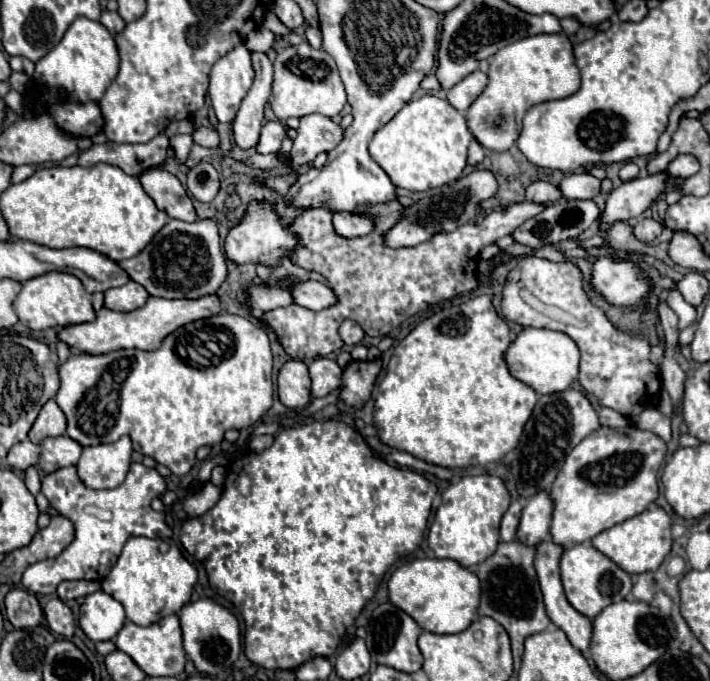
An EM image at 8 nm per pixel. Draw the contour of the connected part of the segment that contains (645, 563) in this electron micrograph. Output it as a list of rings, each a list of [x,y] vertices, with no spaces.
[[[652,505],[650,509],[642,511],[640,515],[634,515],[602,533],[598,533],[592,539],[592,545],[604,553],[606,557],[610,557],[612,561],[616,561],[616,565],[620,565],[626,573],[644,573],[644,571],[656,571],[660,567],[660,563],[666,559],[666,555],[670,553],[672,547],[672,535],[670,535],[670,515],[658,507]]]

